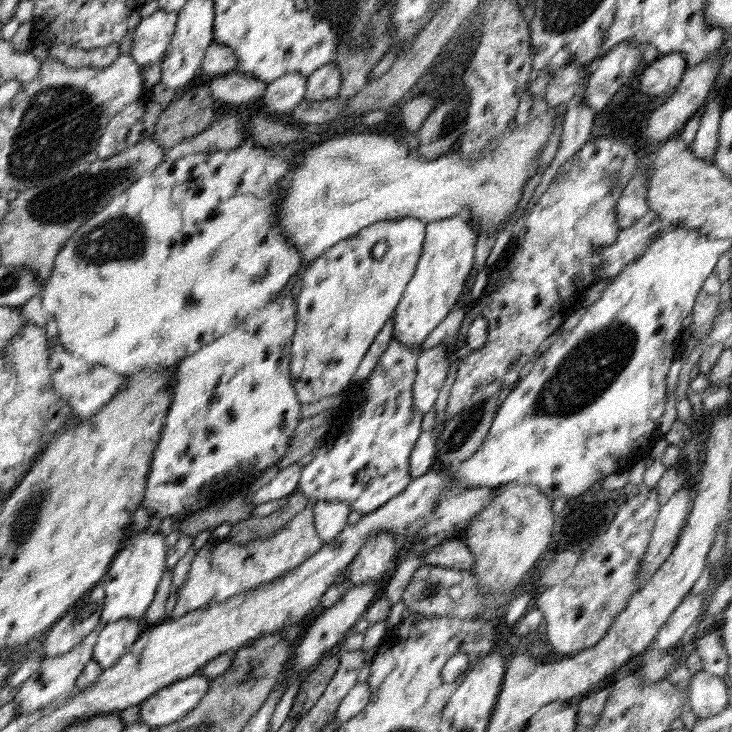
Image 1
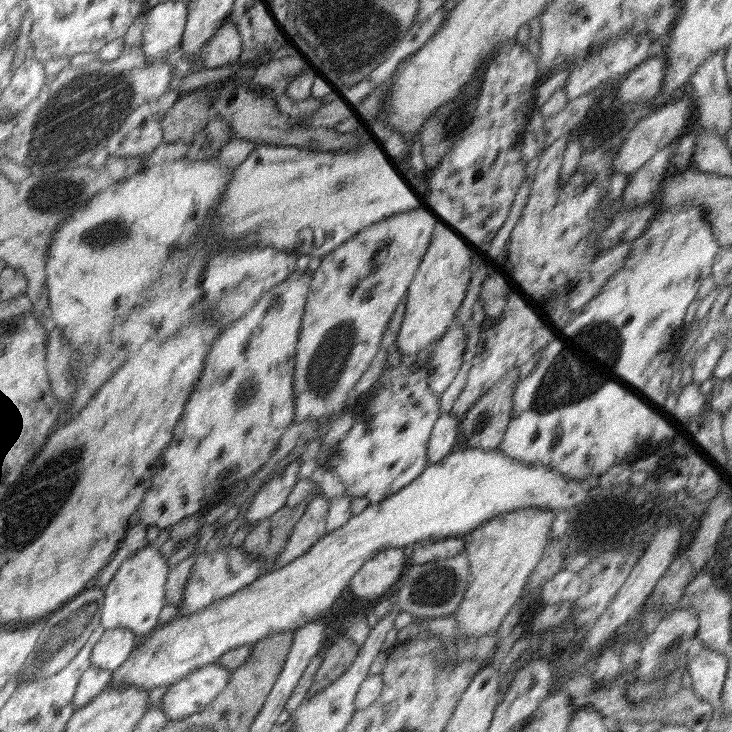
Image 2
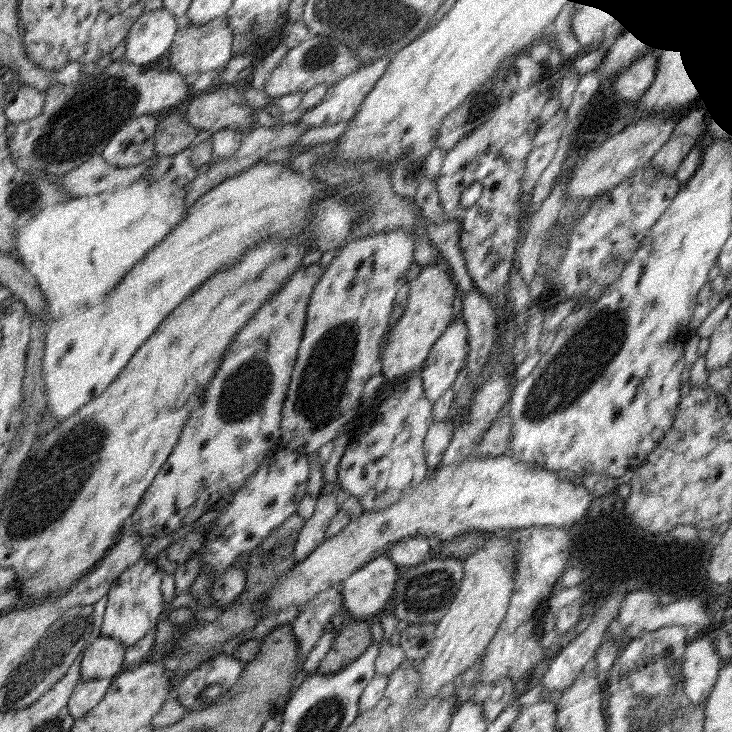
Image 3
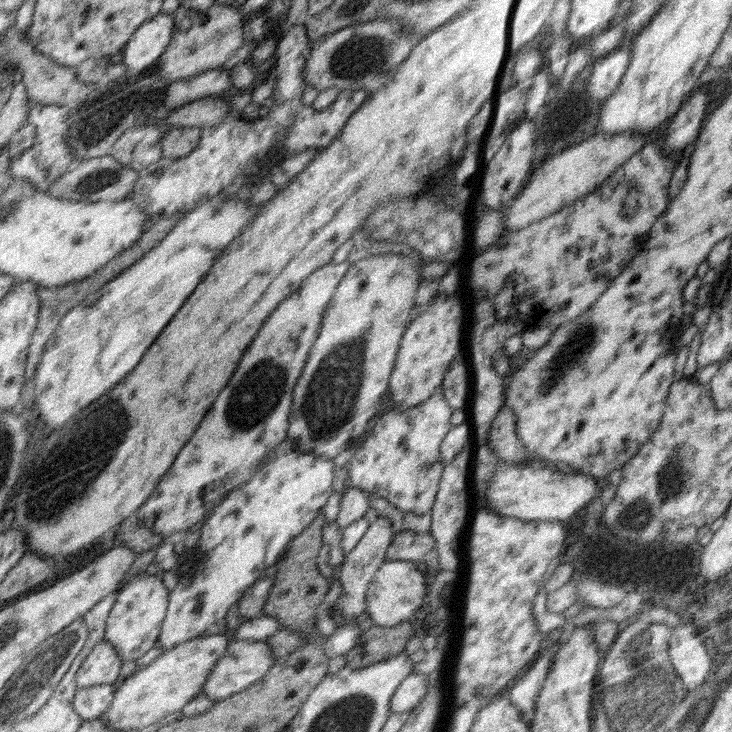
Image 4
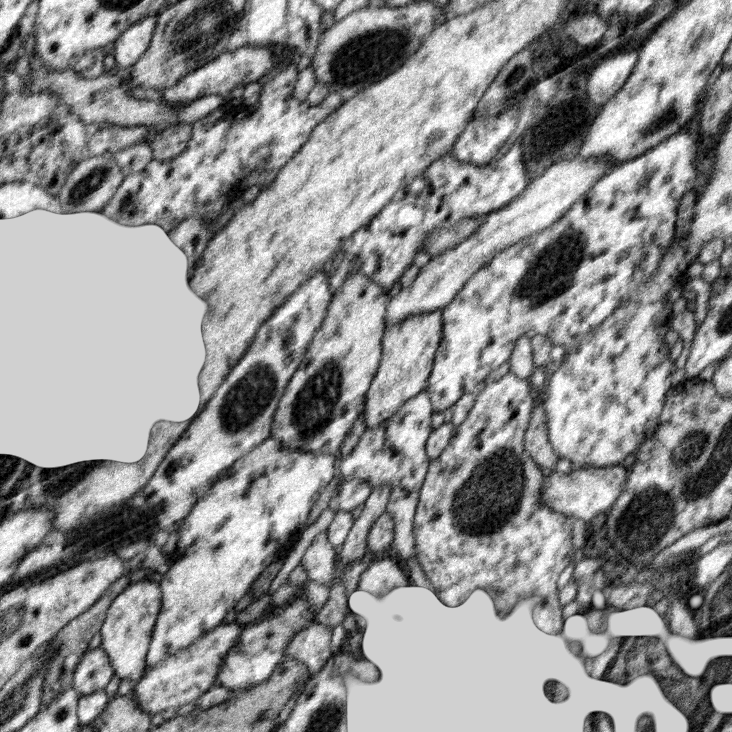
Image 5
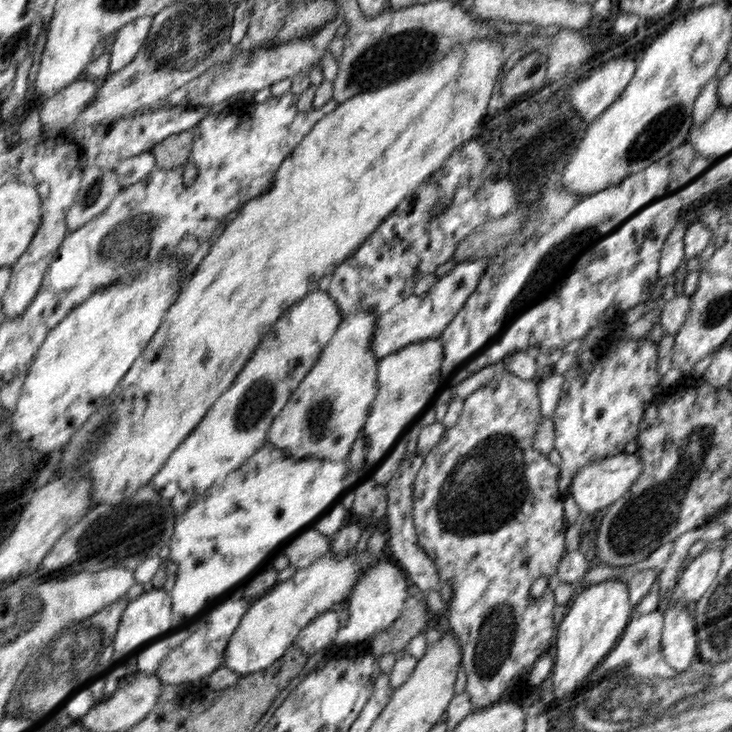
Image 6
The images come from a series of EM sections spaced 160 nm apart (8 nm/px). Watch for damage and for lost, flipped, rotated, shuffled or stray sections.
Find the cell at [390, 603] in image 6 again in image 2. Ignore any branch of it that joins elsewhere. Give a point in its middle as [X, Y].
[377, 576]

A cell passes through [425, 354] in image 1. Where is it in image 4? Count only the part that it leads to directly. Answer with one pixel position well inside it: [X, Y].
[560, 264]

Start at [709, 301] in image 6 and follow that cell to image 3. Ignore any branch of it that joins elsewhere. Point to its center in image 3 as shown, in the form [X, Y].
[727, 339]

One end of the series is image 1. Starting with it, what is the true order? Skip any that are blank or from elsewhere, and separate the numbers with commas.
1, 2, 3, 4, 5, 6

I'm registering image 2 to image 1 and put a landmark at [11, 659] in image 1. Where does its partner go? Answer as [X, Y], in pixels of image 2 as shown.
[13, 657]

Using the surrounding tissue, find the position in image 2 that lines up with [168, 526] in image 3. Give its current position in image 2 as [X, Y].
[170, 524]

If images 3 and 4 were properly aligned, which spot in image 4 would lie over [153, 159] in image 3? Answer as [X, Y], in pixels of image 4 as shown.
[161, 160]

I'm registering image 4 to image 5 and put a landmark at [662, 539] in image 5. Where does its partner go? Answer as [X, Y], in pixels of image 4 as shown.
[652, 538]

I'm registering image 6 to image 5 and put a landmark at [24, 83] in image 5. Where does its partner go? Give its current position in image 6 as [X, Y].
[26, 86]

